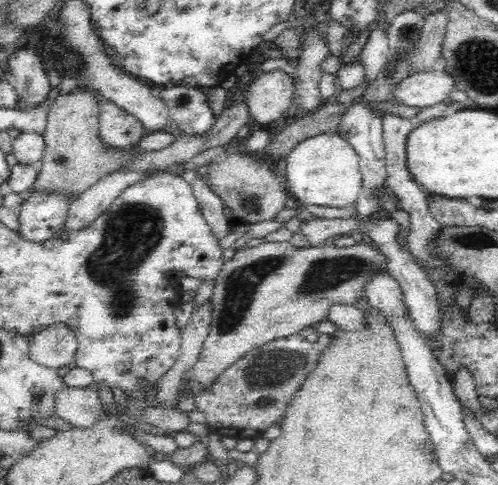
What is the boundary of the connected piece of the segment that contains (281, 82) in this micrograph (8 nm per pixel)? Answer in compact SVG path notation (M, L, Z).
M282 68L265 70L245 90L245 101L253 120L268 124L289 110L294 95L293 77Z

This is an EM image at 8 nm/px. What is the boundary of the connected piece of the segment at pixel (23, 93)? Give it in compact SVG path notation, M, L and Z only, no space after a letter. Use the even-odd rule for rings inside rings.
M28 48L16 49L7 60L8 71L3 72L1 80L8 81L15 88L22 107L39 107L42 103L46 103L49 97L48 70L44 69L40 62L40 57Z

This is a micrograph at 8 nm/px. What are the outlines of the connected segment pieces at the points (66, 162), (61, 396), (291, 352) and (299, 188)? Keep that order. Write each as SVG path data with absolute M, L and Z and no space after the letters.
M78 88L72 92L60 93L50 104L47 125L43 134L46 144L40 164L40 176L34 189L46 191L71 192L78 196L108 174L124 169L135 156L136 150L130 148L119 154L106 152L98 138L99 104L94 93Z
M63 383L54 396L55 412L69 427L90 428L100 412L102 403L94 386L74 388Z
M314 326L303 328L296 334L286 338L276 339L244 354L232 366L229 366L218 378L199 395L195 396L195 406L203 412L209 427L209 433L216 434L220 438L231 437L237 440L255 439L264 434L268 427L277 424L288 402L292 400L292 394L300 388L304 378L312 372L317 357L328 344L328 335L316 332Z
M337 131L308 137L296 145L286 158L285 189L305 205L335 208L352 206L362 189L359 162L356 150Z

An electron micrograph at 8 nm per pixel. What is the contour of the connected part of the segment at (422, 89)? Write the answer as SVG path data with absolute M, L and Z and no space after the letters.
M444 71L409 74L390 86L390 95L398 104L421 110L446 100L446 92L454 86L454 79Z

